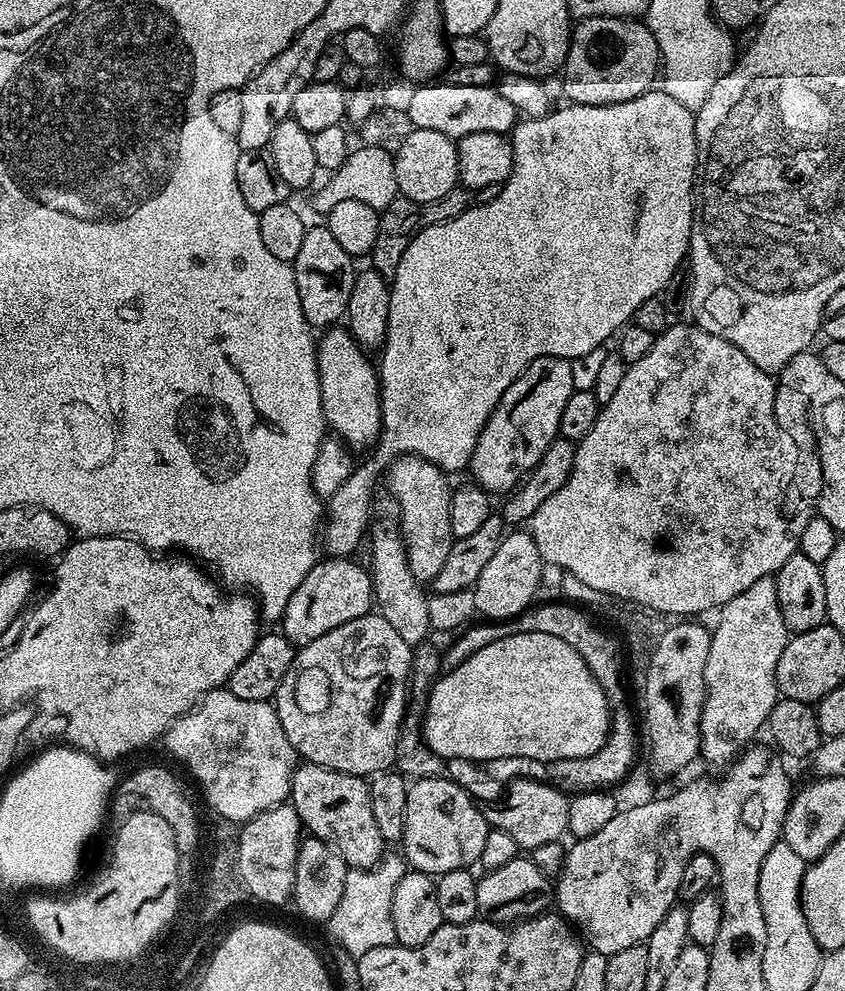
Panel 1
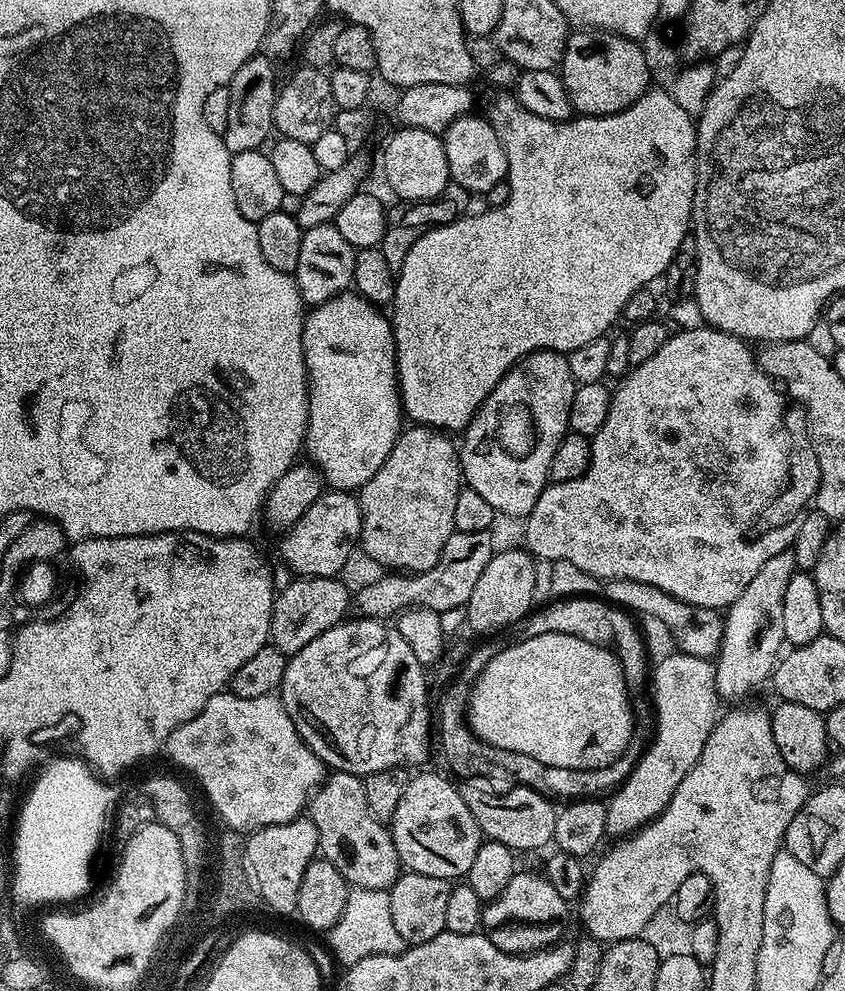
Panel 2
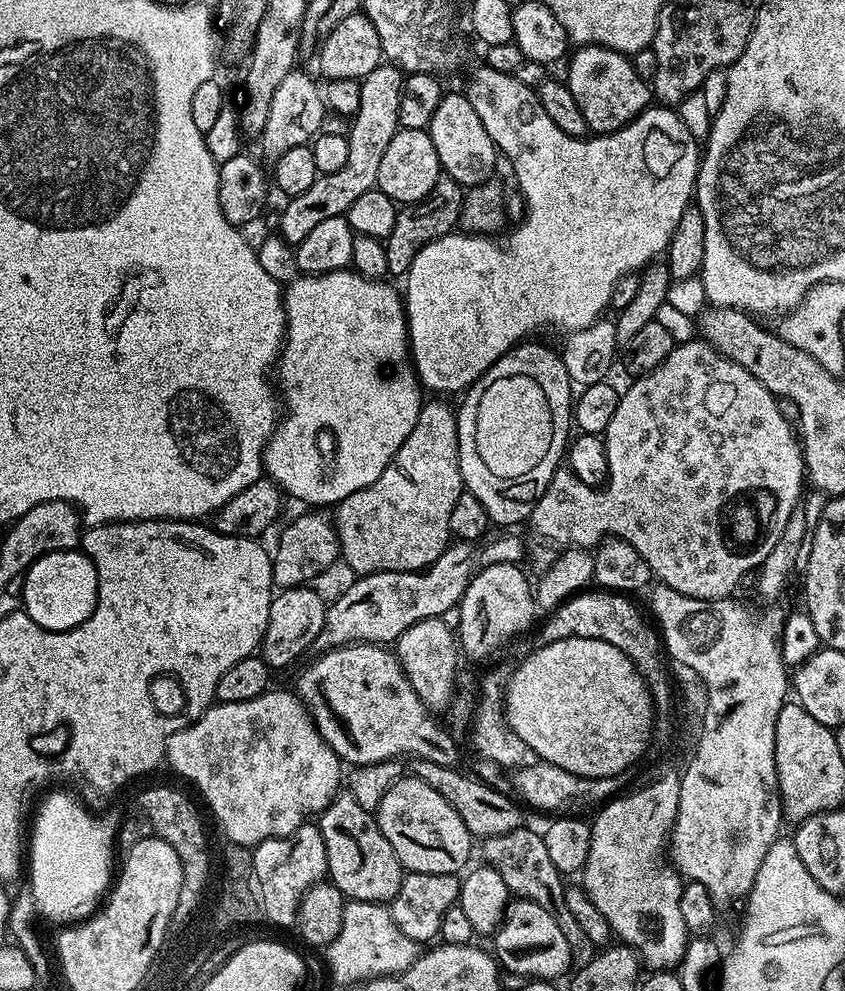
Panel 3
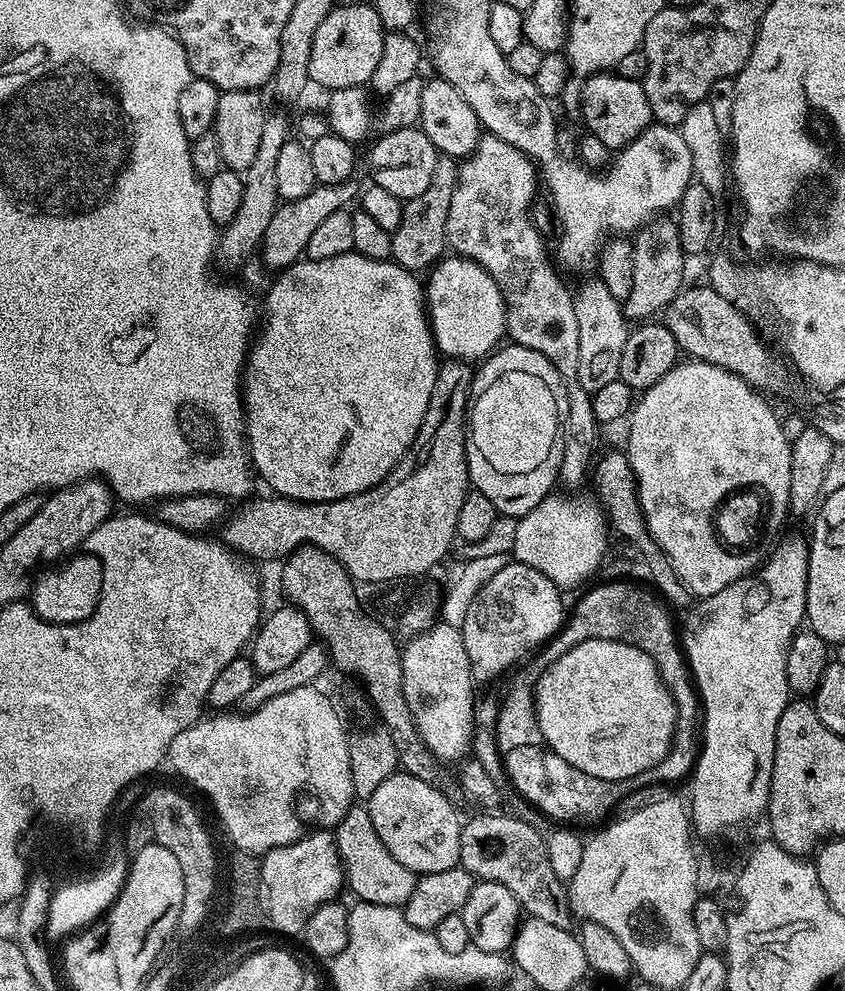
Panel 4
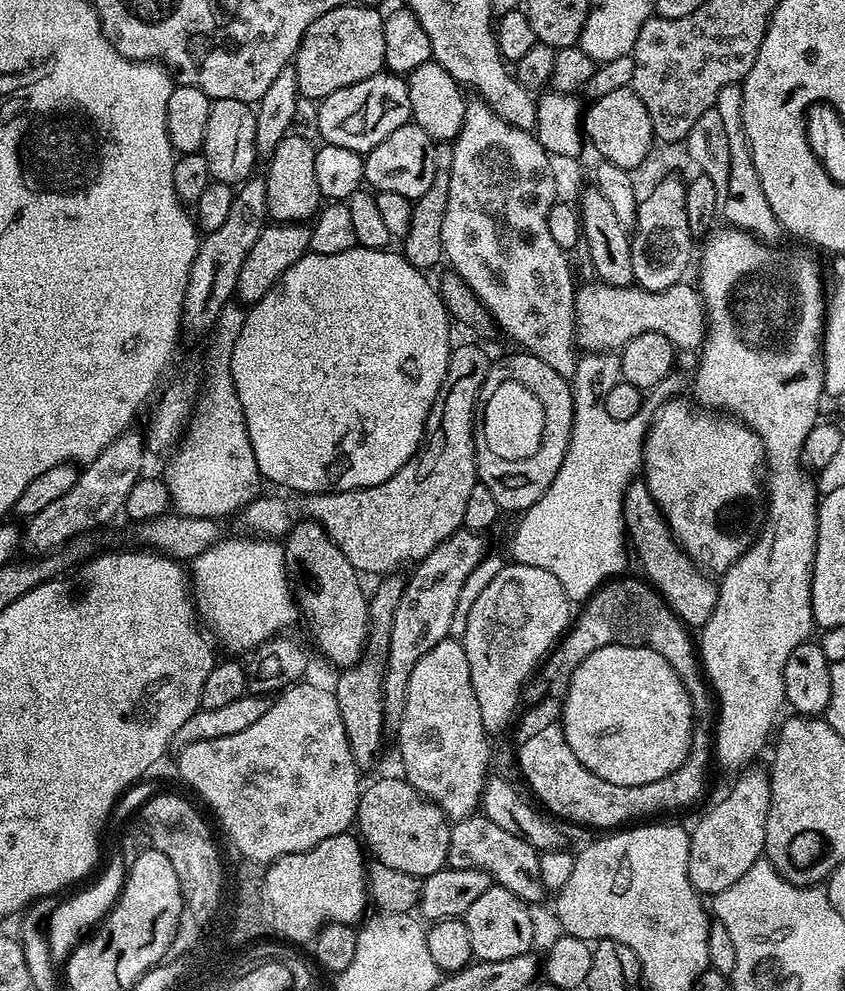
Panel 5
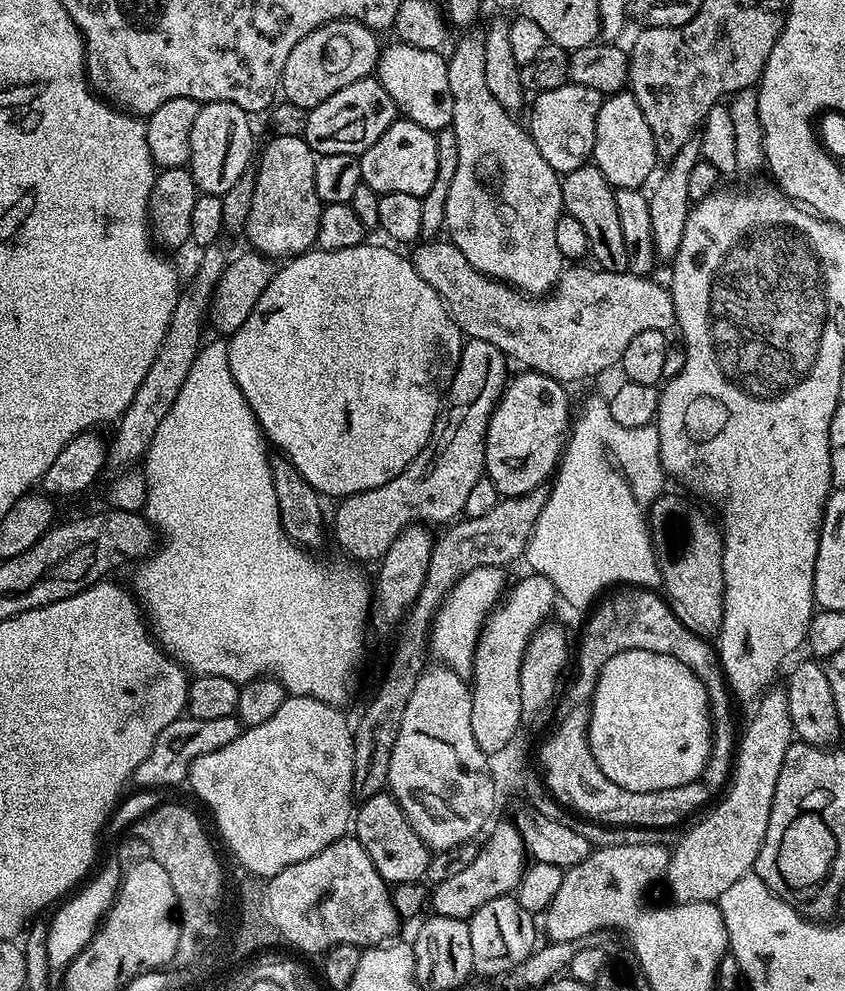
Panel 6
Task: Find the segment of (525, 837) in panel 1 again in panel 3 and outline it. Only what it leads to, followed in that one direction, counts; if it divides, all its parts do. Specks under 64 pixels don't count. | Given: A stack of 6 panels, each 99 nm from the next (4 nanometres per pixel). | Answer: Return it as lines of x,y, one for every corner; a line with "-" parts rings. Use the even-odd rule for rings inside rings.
416,760
414,766
414,775
422,782
426,782
426,786
438,790
438,794
442,794
442,798
446,798
446,802
450,802
450,806
458,810
458,818
466,822
466,830
470,830
473,838
506,834
525,823
524,816
520,813
521,805
511,795
508,797
506,793
499,792
480,780
471,780
464,770
438,766
429,760

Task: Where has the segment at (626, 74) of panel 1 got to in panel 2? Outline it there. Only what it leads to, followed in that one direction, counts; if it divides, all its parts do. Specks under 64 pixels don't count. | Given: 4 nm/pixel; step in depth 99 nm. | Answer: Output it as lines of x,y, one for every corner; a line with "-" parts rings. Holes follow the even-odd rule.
576,30
569,35
568,45
564,48
564,59
558,65
558,71
564,77
564,85
573,109
581,116
612,116
626,110
639,96
650,88
648,56
640,49
635,40
619,36
613,32
599,30

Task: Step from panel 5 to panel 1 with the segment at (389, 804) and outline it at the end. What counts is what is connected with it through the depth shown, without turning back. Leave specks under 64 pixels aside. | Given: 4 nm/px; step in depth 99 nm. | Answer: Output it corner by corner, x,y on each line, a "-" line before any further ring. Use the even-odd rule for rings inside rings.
426,776
409,783
402,855
415,871
438,878
450,870
471,869
479,861
490,825
471,794
467,787
444,776

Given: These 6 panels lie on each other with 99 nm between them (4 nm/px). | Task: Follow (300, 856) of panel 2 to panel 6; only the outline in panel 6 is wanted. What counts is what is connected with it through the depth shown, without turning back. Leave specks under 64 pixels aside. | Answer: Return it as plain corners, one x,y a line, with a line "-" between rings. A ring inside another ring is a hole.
345,834
340,840
336,840
330,846
326,846
326,850
322,850
318,854
314,854
314,858
306,858
306,862
294,862
294,866
286,866
286,870
282,870
277,876
271,877
266,884
266,897
270,900
271,918
273,924
279,931
279,935
296,948
301,948
304,952
317,952
323,954
329,948
333,948
336,944
353,944
361,950
371,948
377,944
383,944
391,941
392,936
399,930
402,925
402,919
395,910
395,904
392,901
392,893
388,881
383,880
378,874
378,870
374,866
374,862
370,862
370,854
366,854
366,850
356,840
355,835

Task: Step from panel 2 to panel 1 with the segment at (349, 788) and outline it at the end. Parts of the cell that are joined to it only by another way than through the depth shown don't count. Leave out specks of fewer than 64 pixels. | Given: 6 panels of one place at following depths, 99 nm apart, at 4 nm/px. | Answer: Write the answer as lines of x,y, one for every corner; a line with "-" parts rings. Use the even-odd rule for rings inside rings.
301,763
292,776
290,803
294,810
298,810
301,825
311,835
332,844
349,867
372,868
385,855
386,842
374,823
374,813
370,811
370,790
365,777

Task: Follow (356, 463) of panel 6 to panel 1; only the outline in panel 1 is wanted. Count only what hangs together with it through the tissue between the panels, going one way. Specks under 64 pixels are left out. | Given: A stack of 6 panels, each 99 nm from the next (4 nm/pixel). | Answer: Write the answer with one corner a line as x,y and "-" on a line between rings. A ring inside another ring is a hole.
332,326
319,337
316,345
318,374
322,386
322,410
327,427
339,436
349,448
359,450
381,439
380,427
380,377
375,363
368,361
369,353
357,344
352,333
344,326

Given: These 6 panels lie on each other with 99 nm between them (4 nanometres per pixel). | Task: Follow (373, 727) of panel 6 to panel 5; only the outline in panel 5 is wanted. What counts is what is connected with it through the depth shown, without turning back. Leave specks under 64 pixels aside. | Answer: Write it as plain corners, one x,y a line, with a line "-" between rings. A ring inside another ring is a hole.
455,532
434,546
434,550
430,550
430,554
411,569
412,577
407,577
398,610
394,610
388,660
384,663
384,714
389,725
399,725
406,706
410,674
414,674
414,666
418,666
418,658
422,658
426,650
434,650
438,642
449,639
462,586
466,586
466,578
470,578
470,574
474,574
474,570
486,559
484,539
478,532

